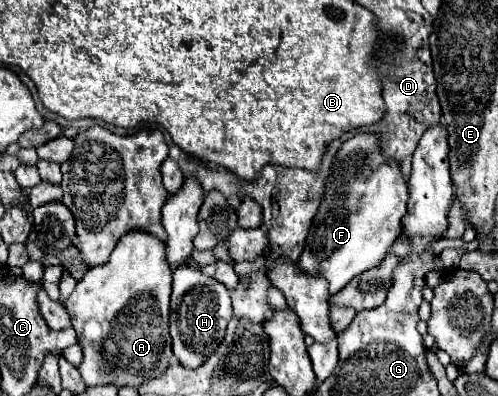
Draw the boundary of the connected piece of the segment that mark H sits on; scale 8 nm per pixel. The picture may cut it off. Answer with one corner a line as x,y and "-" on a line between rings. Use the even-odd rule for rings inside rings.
182,265
172,273
172,299
170,299
170,335
172,335
172,351
176,359
188,367
196,369
208,357
214,355
216,347
224,341
226,325
232,319
232,303
228,289
206,277
200,269
192,269

